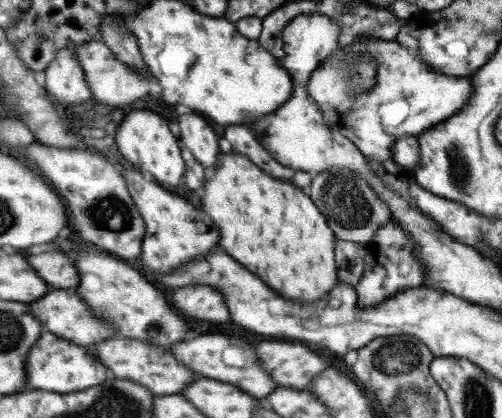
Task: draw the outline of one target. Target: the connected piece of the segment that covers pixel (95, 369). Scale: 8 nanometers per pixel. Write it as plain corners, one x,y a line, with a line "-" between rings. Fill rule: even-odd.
42,332
36,346
28,352
28,362
24,366
26,372
26,386
36,390
48,390
58,394
68,394
86,390
94,384
100,384
108,374
106,368
92,358
92,354
76,344
70,344
62,338
56,338
50,332

